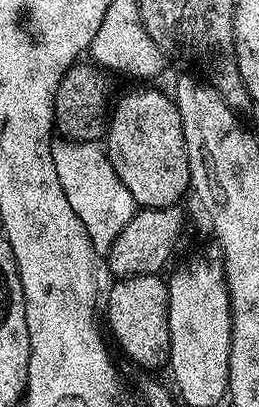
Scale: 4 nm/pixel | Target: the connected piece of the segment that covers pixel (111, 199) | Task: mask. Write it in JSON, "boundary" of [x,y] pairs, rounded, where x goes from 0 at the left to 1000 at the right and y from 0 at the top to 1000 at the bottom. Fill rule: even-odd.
{"boundary":[[[232,339],[205,351],[201,386],[208,388],[208,418],[224,418],[224,447],[255,455],[266,474],[309,472],[313,486],[324,489],[317,521],[351,543],[347,560],[359,572],[382,575],[398,565],[398,545],[371,538],[402,518],[432,521],[448,511],[448,533],[432,541],[429,568],[436,572],[467,570],[486,545],[502,545],[502,536],[525,528],[533,518],[525,489],[510,484],[502,467],[486,467],[486,457],[471,457],[471,437],[456,437],[398,351],[282,349],[263,339]],[[351,538],[371,543],[359,545]]]}

